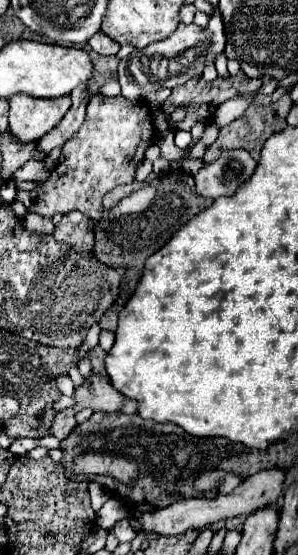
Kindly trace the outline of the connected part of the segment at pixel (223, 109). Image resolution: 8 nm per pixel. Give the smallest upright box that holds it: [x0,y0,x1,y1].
[212,95,254,127]

